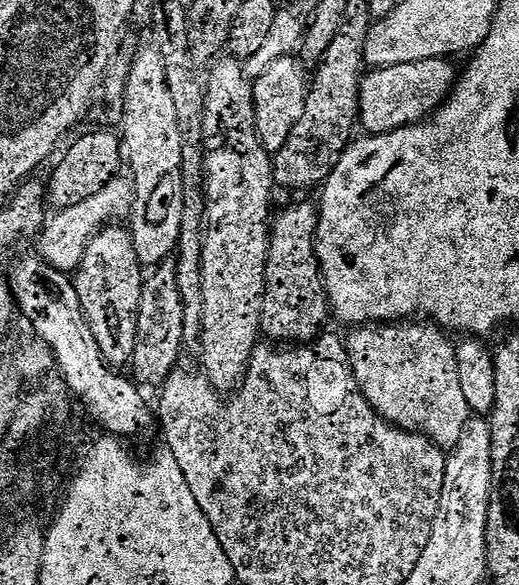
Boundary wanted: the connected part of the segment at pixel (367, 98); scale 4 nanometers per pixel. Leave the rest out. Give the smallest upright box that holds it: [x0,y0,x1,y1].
[358,58,457,136]

